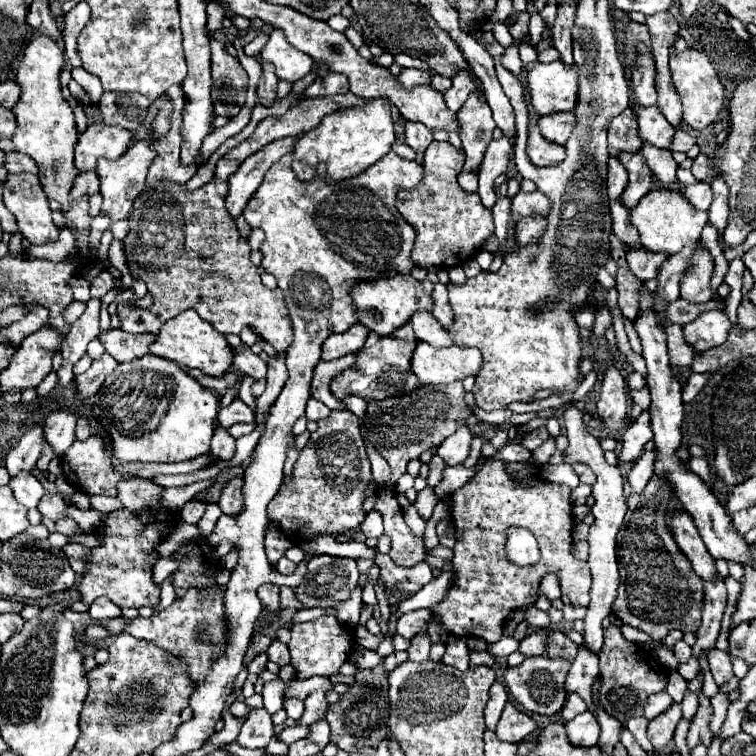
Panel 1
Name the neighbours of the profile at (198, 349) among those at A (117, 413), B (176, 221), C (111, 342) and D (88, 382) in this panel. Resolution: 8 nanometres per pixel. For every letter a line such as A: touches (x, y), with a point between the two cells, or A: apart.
A: touches (168, 360)
B: touches (199, 317)
C: touches (152, 343)
D: apart

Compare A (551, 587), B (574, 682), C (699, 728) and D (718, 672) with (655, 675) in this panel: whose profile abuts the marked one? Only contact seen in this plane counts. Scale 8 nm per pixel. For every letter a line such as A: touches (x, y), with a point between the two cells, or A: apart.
A: apart
B: touches (598, 663)
C: apart
D: apart

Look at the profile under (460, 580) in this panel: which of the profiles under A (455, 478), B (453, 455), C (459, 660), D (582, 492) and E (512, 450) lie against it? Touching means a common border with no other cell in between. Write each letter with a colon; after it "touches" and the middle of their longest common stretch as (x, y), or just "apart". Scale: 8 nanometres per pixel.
A: touches (462, 485)
B: apart
C: touches (457, 636)
D: touches (569, 497)
E: touches (496, 459)

